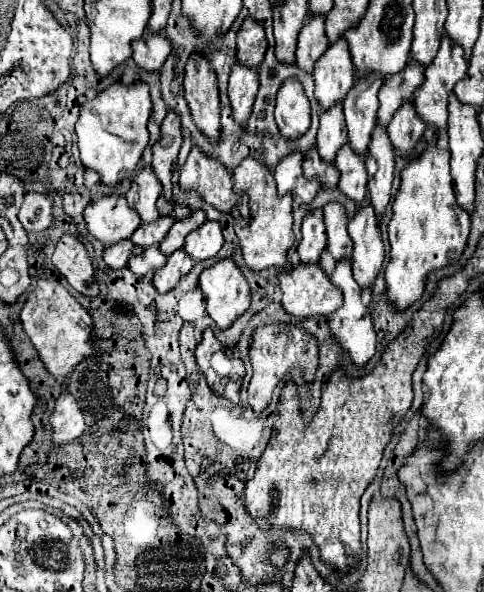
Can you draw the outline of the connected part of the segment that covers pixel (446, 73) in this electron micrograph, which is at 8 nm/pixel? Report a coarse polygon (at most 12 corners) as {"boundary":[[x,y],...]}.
{"boundary":[[446,35],[424,71],[414,107],[446,127],[448,93],[466,75],[464,51]]}

